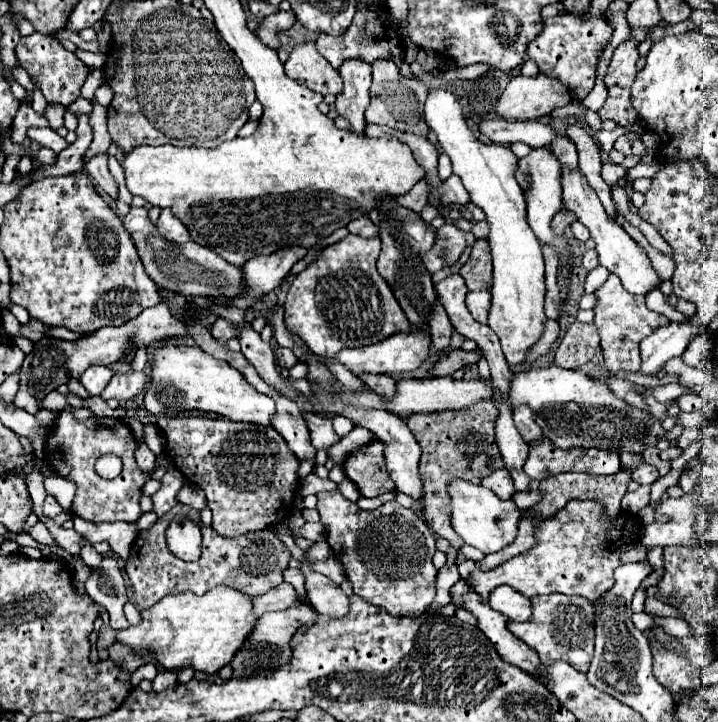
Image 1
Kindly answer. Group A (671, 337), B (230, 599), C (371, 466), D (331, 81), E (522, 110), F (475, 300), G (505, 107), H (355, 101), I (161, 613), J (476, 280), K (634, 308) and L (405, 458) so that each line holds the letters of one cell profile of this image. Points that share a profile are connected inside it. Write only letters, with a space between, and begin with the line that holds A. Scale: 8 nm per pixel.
A
B I
C
D
E G
F
H
J
K
L

